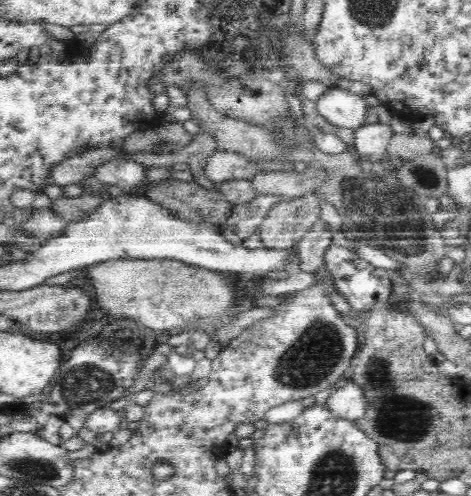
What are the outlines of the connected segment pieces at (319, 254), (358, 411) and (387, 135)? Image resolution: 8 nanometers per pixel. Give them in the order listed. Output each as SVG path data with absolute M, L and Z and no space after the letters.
M324 221L317 222L296 245L301 258L298 268L312 273L322 262L325 262L325 254L329 246L333 245L332 235Z
M345 382L345 386L335 390L324 404L325 410L335 419L356 422L365 414L365 399L360 387Z
M378 121L373 124L362 124L355 129L354 147L360 154L382 154L393 136L390 123L382 124Z

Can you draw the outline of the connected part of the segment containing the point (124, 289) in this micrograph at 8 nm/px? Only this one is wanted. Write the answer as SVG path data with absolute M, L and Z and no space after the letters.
M120 259L100 263L86 268L98 298L100 306L112 316L128 316L152 330L166 330L174 326L197 323L195 330L205 331L213 336L215 325L227 315L237 313L229 311L234 307L234 278L218 276L225 274L209 271L205 268L188 268L182 262L160 262L160 260Z

